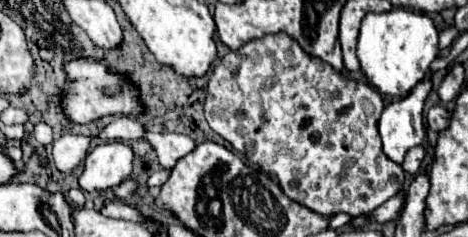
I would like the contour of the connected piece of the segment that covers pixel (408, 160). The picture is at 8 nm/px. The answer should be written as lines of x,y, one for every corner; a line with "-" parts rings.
415,145
413,149
409,149
409,153
405,155
405,161
403,161
403,169
411,175
417,175
419,169
421,169
421,161
425,157
425,149
421,145

